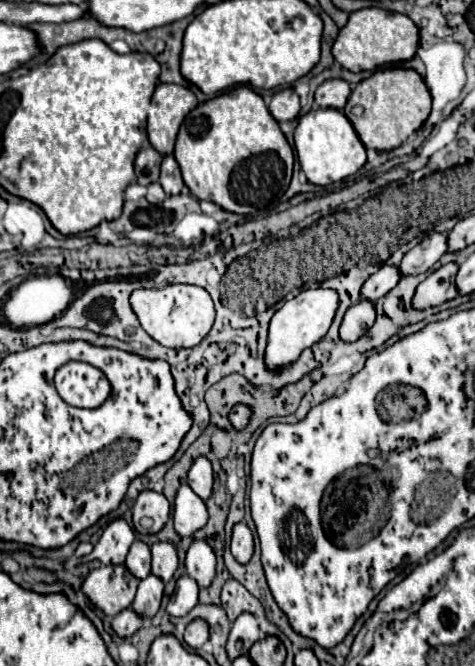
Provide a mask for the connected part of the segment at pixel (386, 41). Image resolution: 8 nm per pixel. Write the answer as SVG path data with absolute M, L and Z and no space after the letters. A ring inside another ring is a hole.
M367 7L367 9L353 11L349 15L349 21L339 31L331 53L341 67L359 73L359 71L377 69L387 63L411 59L417 51L417 43L419 43L419 31L407 15L377 9L377 7Z

